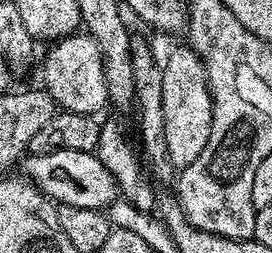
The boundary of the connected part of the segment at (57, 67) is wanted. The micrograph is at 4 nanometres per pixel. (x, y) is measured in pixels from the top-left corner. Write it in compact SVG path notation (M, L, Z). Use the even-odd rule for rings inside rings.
M73 33L55 42L45 61L42 75L47 93L65 112L95 116L109 104L102 49L90 34Z

